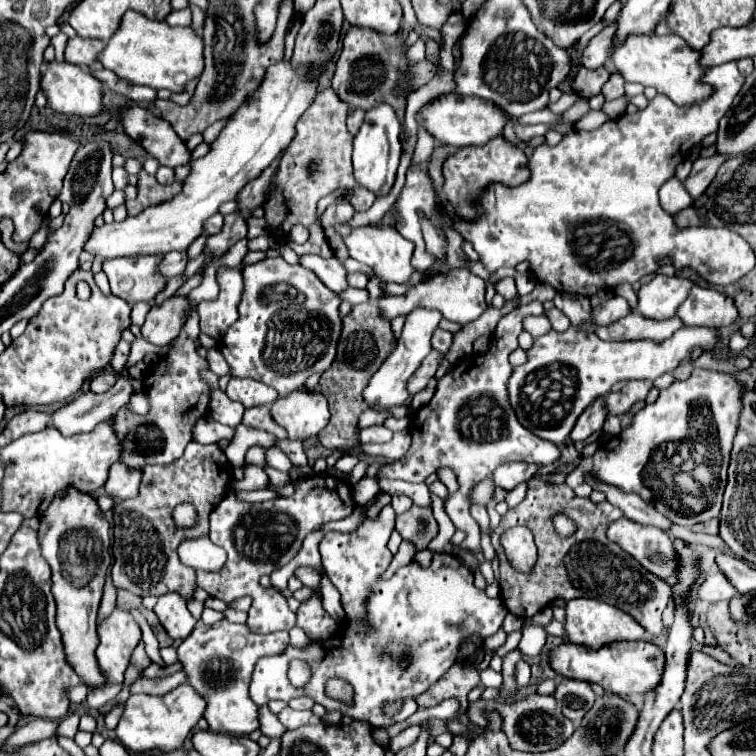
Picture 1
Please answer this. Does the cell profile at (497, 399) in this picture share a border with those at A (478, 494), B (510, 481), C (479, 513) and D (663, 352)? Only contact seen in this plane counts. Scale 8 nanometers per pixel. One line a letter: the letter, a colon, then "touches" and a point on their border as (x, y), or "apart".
A: touches (475, 485)
B: touches (516, 461)
C: touches (475, 520)
D: touches (519, 419)

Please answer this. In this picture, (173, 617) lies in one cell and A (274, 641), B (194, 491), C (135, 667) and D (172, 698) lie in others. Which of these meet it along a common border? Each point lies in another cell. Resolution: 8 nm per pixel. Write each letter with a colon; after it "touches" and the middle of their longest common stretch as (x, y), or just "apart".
A: touches (191, 631)
B: touches (175, 592)
C: apart
D: apart

